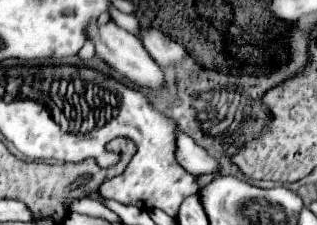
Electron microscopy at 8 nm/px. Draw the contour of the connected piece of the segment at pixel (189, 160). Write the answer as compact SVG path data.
M178 131L178 135L176 135L176 161L192 175L216 173L216 169L218 169L218 163L206 153L206 149L200 147L184 131Z

